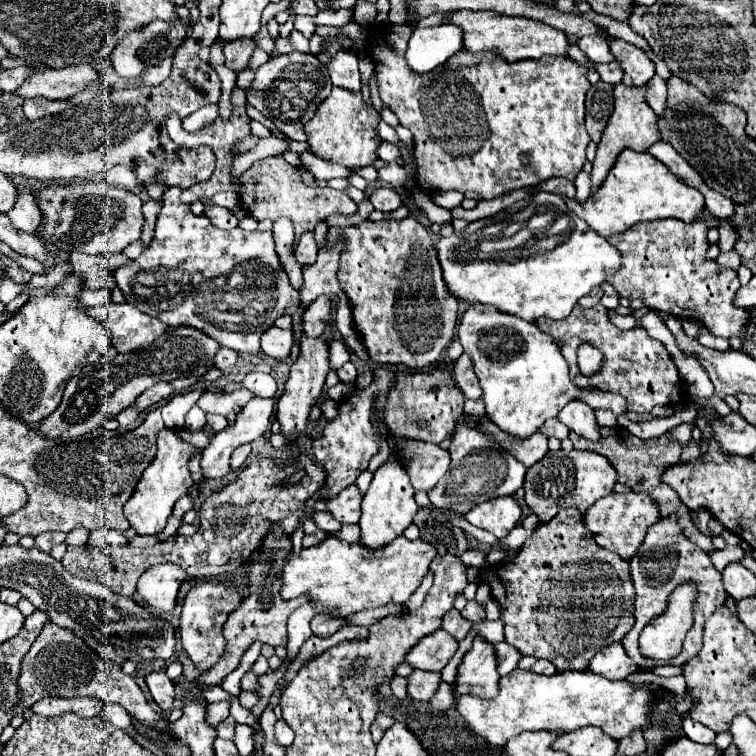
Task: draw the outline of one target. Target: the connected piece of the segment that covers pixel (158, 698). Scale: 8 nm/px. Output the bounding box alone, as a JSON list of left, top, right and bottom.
[145,671,175,711]

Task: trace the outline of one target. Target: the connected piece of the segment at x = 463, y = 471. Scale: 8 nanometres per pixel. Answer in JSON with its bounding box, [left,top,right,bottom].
[427,427,527,515]

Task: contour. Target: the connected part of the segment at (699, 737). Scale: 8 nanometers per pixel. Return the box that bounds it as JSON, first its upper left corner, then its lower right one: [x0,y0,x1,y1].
[683,717,715,745]

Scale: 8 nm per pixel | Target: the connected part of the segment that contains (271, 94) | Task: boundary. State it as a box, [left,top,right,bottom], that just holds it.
[247,51,333,141]

